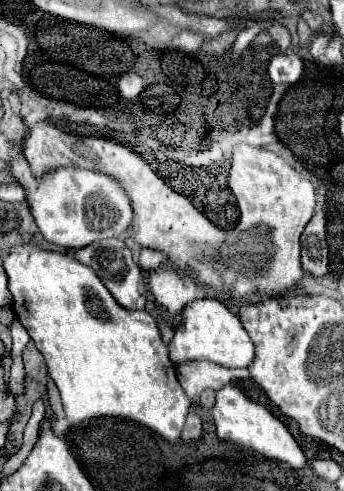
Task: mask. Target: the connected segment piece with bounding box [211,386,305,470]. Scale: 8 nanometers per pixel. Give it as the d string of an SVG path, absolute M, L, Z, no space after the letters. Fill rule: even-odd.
M223 386L217 392L217 402L215 402L211 414L215 418L217 436L221 440L233 442L233 444L237 444L241 448L247 448L247 450L255 450L255 452L263 454L265 458L283 460L283 462L291 464L297 470L303 468L305 454L301 452L301 448L295 442L295 438L289 434L289 430L285 428L285 424L279 418L275 418L265 406L251 402L239 388L235 388L235 386Z

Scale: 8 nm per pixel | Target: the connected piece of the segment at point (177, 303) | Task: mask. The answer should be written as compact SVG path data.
M173 270L149 272L149 290L155 298L157 308L171 318L173 326L179 324L179 312L187 302L207 296L207 290L193 278L181 278Z

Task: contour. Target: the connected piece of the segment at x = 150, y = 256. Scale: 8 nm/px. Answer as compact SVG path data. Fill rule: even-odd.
M143 248L141 250L141 256L139 256L139 266L143 270L149 270L149 268L159 268L161 264L165 262L165 256L161 252L155 252L155 250L149 250L149 248Z

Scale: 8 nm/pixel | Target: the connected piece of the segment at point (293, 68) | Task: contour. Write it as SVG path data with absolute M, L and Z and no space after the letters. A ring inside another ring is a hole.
M277 54L269 62L269 78L273 84L295 84L303 74L303 62L297 54Z

